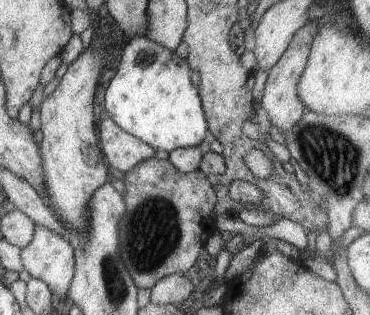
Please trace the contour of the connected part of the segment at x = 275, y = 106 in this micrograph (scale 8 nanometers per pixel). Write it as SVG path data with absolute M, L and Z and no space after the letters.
M307 21L300 29L294 32L284 53L268 69L263 95L260 99L260 107L267 113L270 124L277 127L280 133L289 130L302 117L304 111L306 111L306 107L304 107L297 96L296 84L306 65L307 57L309 56L309 47L317 31L318 21Z

